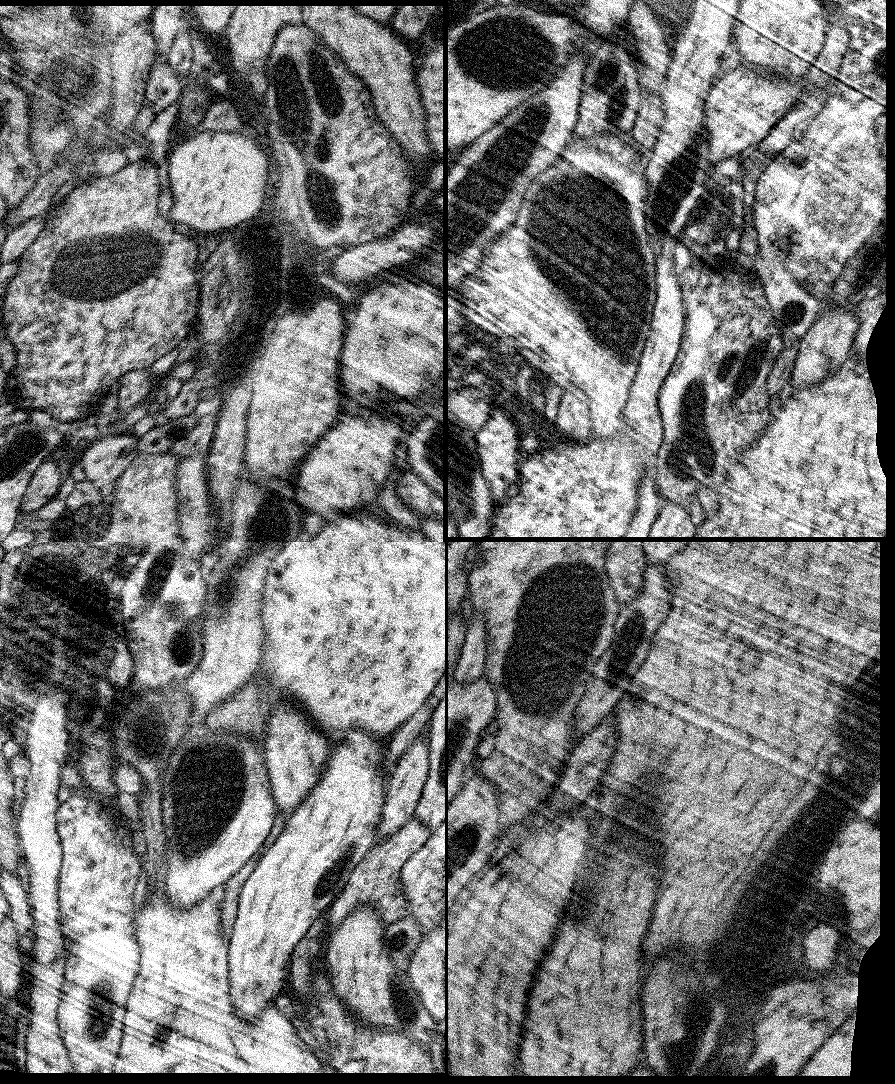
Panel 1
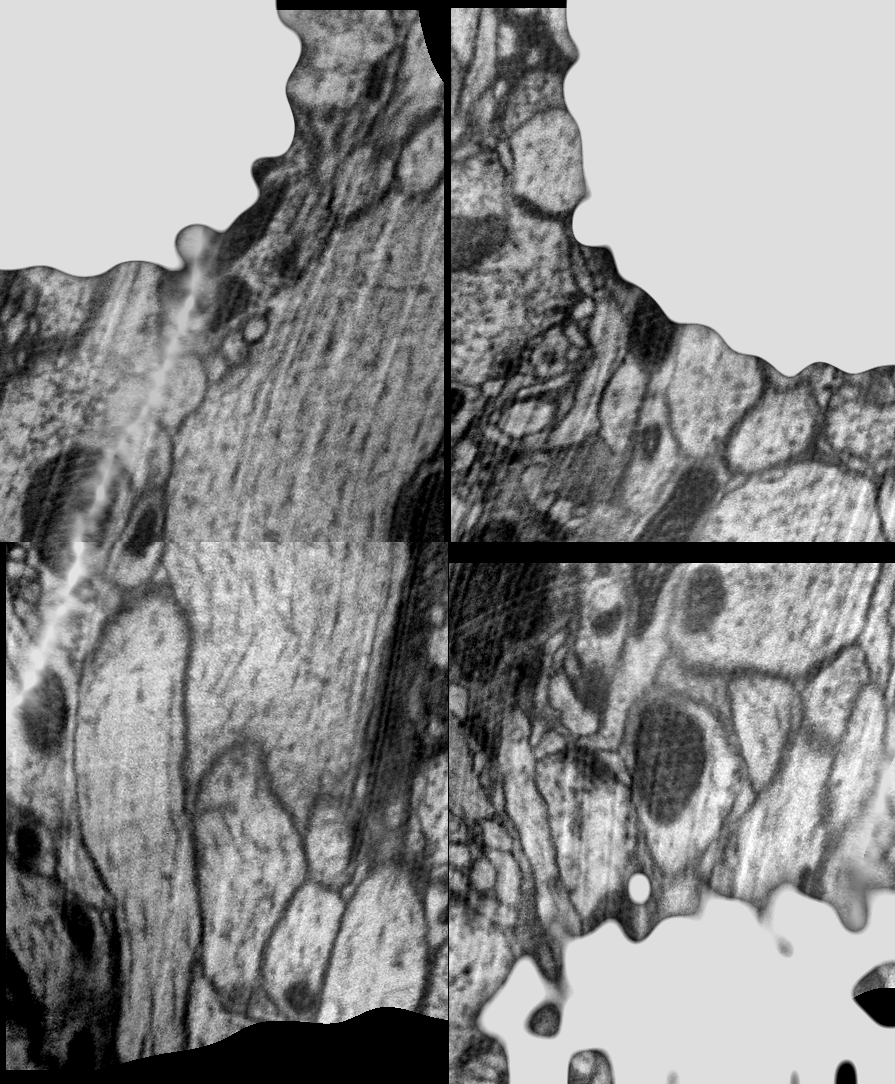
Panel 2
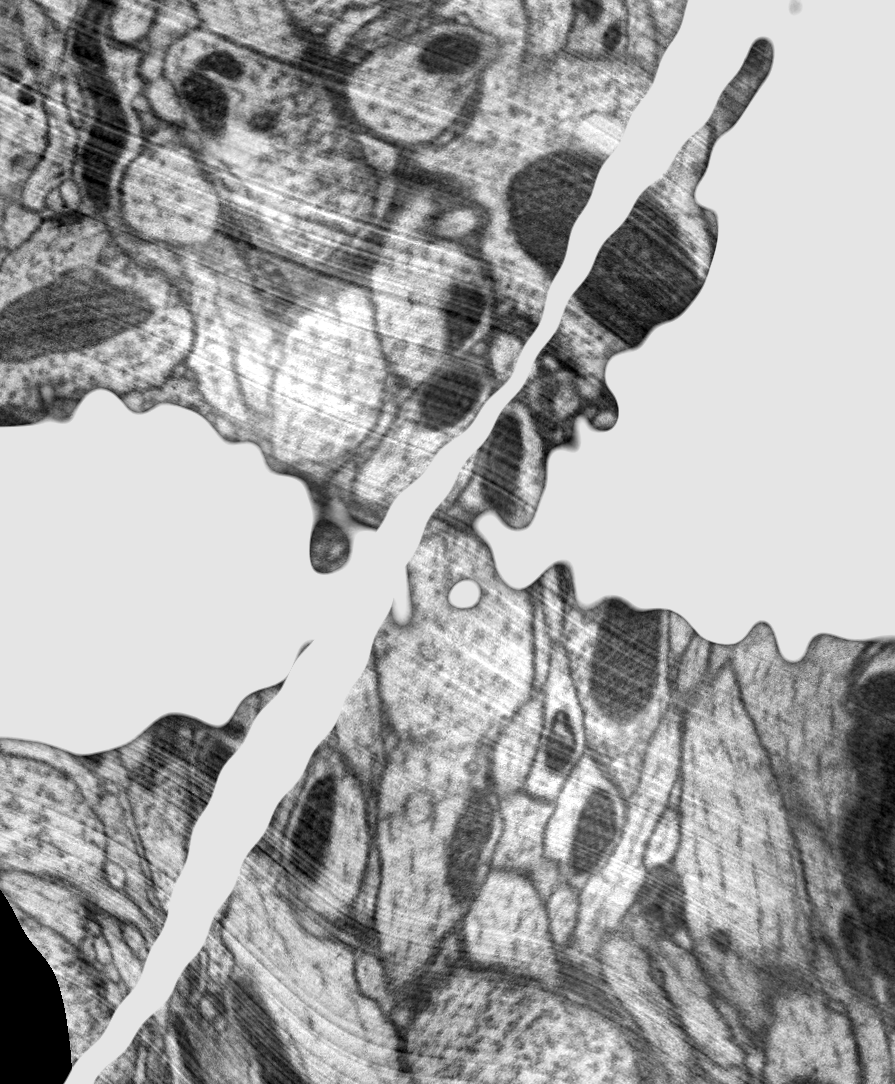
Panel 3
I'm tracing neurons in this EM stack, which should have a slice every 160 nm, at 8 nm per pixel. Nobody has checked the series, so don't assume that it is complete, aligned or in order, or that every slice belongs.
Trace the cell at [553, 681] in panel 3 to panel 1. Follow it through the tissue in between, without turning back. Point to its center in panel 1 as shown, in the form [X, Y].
[453, 725]

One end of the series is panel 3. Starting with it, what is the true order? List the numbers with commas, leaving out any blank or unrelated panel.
3, 1, 2

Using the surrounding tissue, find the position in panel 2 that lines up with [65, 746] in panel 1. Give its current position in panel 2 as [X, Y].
[527, 711]

